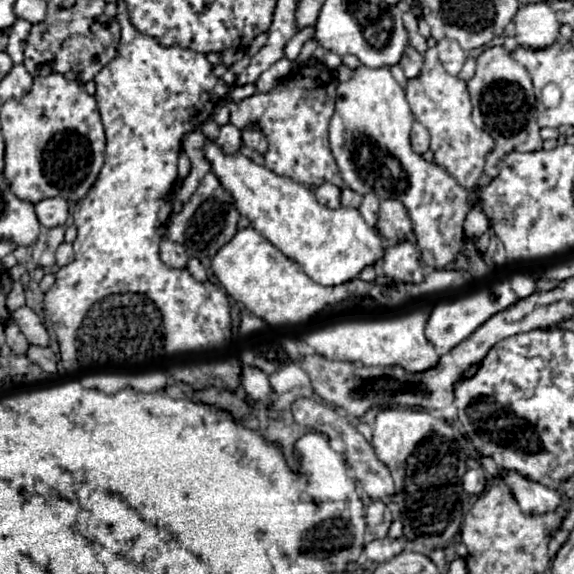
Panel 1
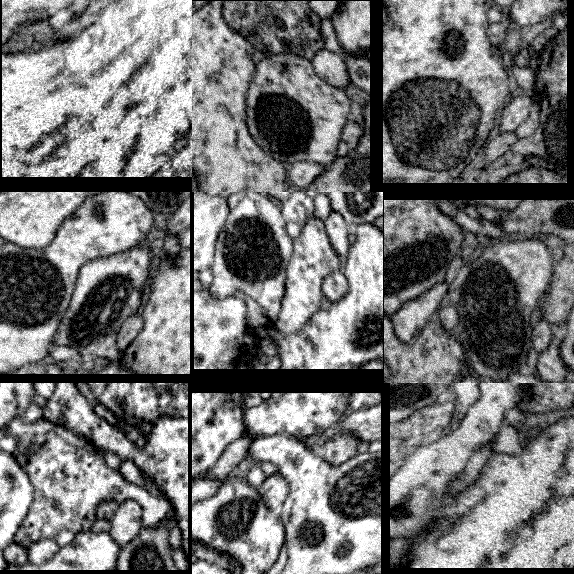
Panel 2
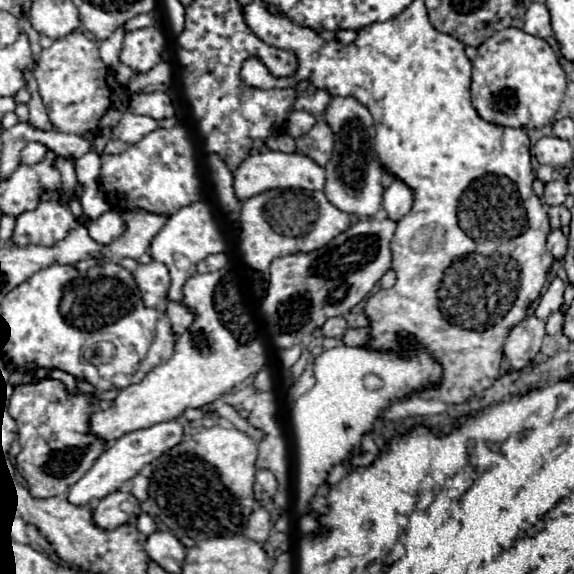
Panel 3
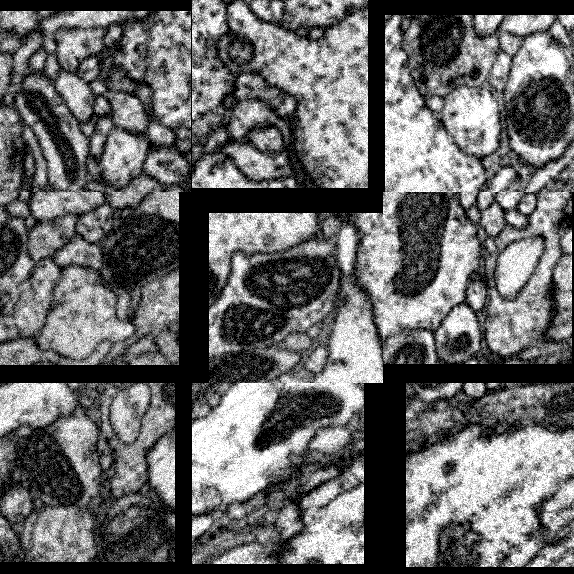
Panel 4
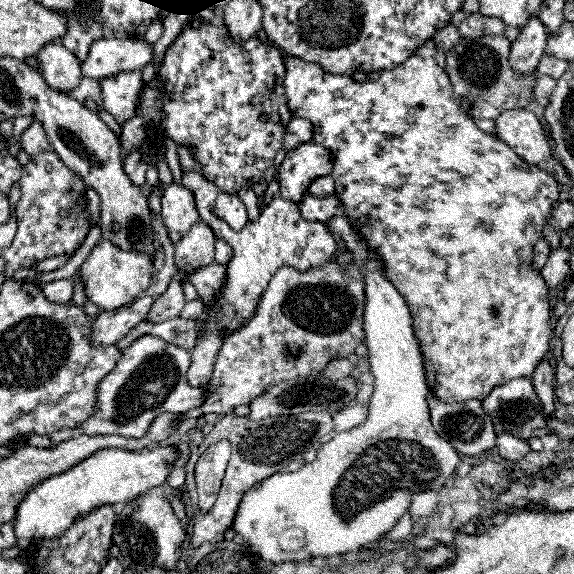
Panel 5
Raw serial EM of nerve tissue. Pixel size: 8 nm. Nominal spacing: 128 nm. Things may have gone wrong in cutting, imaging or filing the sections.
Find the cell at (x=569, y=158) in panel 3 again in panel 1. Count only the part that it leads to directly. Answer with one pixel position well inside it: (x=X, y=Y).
(x=52, y=212)

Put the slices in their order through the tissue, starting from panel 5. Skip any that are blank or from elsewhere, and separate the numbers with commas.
5, 4, 3, 2, 1

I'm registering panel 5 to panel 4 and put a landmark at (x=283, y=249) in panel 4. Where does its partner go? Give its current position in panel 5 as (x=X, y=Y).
(x=314, y=267)

